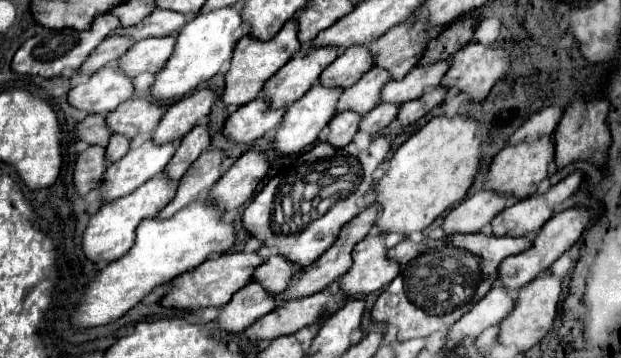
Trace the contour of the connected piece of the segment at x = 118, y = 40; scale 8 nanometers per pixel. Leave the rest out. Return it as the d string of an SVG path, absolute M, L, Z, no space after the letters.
M129 35L107 37L107 41L103 41L103 45L99 45L99 49L87 59L87 65L83 65L83 69L79 69L79 73L95 73L103 65L115 65L119 61L119 57L125 55L133 43L135 41Z

